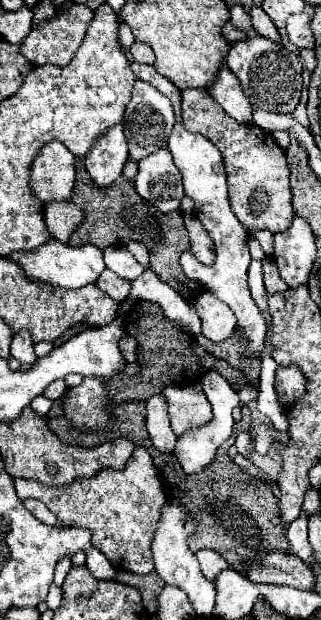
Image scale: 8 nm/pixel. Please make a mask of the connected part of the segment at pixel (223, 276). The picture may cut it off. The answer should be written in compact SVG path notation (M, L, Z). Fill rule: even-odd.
M130 61L130 69L134 75L150 85L154 85L162 95L166 95L172 101L172 107L176 111L176 125L172 129L172 135L168 137L168 149L174 155L176 167L182 171L182 183L184 183L184 193L192 197L194 201L194 213L202 221L202 225L208 229L214 245L216 245L216 260L213 265L206 266L198 263L192 253L184 253L180 257L180 265L184 273L190 279L198 279L210 293L214 293L220 301L234 311L237 324L236 329L242 333L242 340L246 344L246 355L260 357L264 349L266 337L266 322L260 311L250 297L250 290L247 283L247 271L251 263L251 255L248 248L248 231L244 225L236 219L236 215L230 209L230 199L228 199L228 185L226 185L226 171L224 171L224 161L216 145L212 145L206 137L198 133L186 131L180 115L180 89L174 87L166 77L162 77L154 65L144 65L138 61Z

